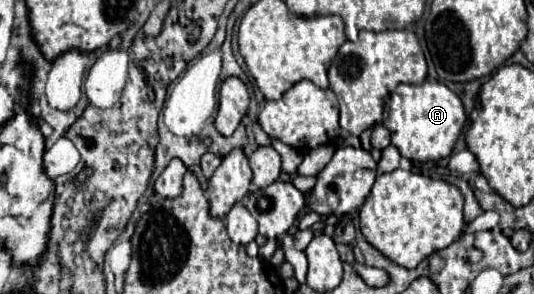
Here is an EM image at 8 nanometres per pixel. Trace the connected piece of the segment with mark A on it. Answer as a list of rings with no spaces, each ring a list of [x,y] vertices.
[[[420,83],[420,85],[398,85],[390,93],[388,119],[384,127],[392,133],[392,145],[398,147],[400,155],[410,161],[438,161],[452,153],[458,135],[462,133],[466,113],[460,97],[450,91],[444,83]]]

